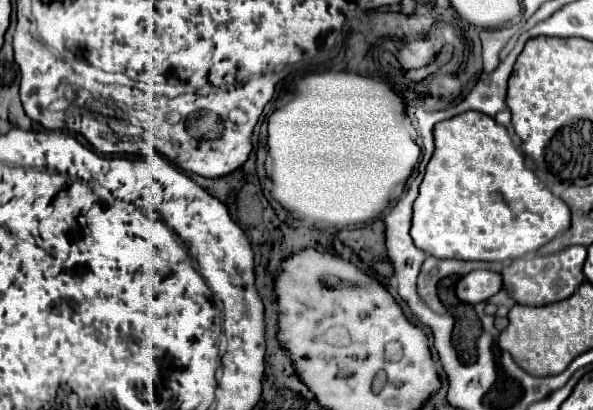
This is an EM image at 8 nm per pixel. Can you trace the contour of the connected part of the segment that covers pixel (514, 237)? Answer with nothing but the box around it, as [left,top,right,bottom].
[410,111,572,261]

